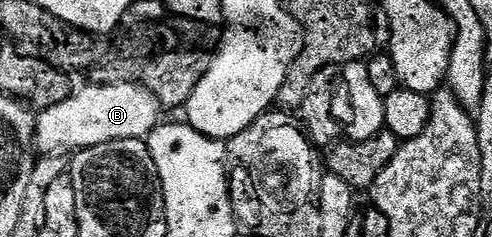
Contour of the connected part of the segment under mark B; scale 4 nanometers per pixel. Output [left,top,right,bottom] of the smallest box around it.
[34,81,161,155]

